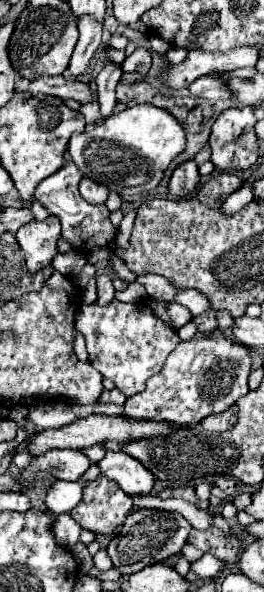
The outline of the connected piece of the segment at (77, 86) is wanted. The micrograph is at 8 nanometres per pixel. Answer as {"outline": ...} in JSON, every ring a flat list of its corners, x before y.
{"outline":[[65,75,39,77,39,79,31,81,25,95,31,97,31,95,37,95,37,93,53,95,53,97,59,97,63,101,65,99,75,99,79,103,89,103,97,95,97,91,91,85,87,85,83,81,77,81,77,79,71,79,71,77,65,77]]}

